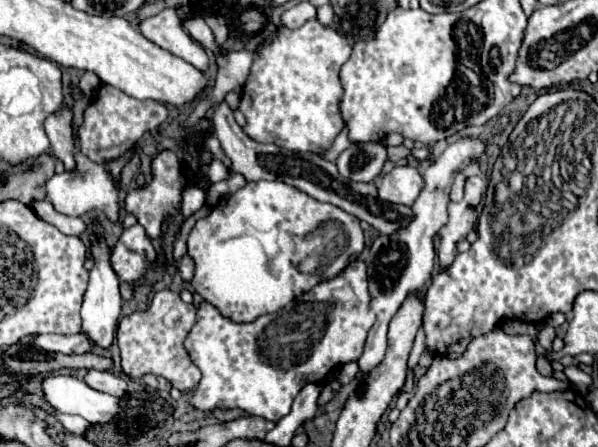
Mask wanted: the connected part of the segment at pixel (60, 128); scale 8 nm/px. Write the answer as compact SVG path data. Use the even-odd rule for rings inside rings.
M60 107L54 115L50 115L44 123L46 135L52 145L52 153L56 159L64 163L66 169L74 169L74 131L72 131L72 111L68 107Z

